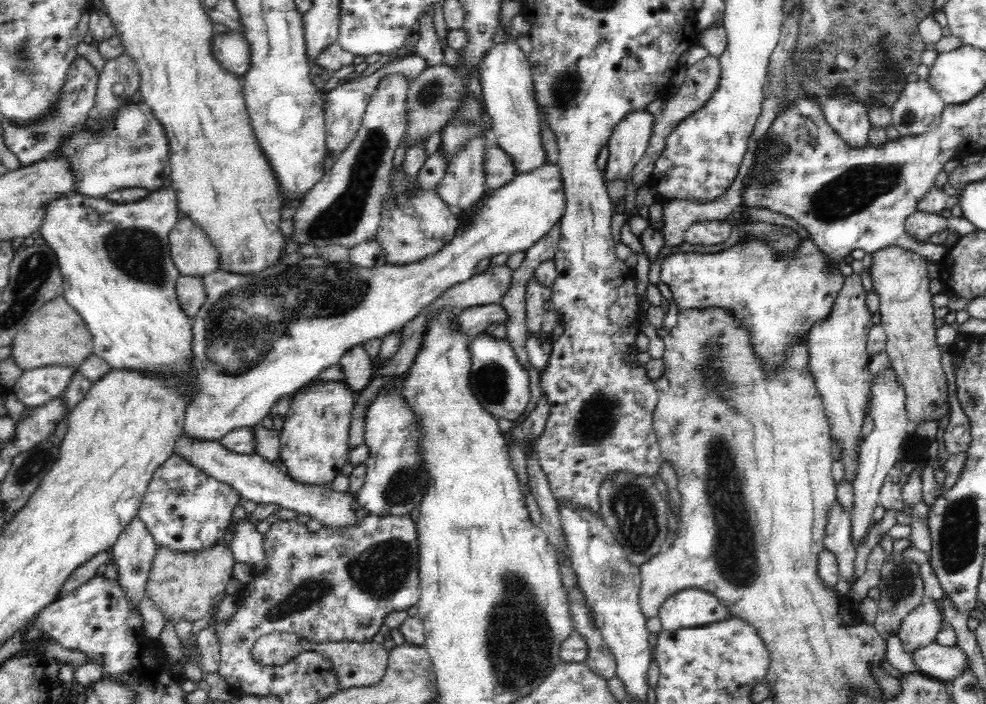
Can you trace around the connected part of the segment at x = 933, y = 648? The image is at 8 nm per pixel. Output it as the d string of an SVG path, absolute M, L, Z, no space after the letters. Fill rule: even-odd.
M934 641L909 655L919 673L947 683L956 676L962 676L962 672L969 667L967 656L957 645L942 646Z

